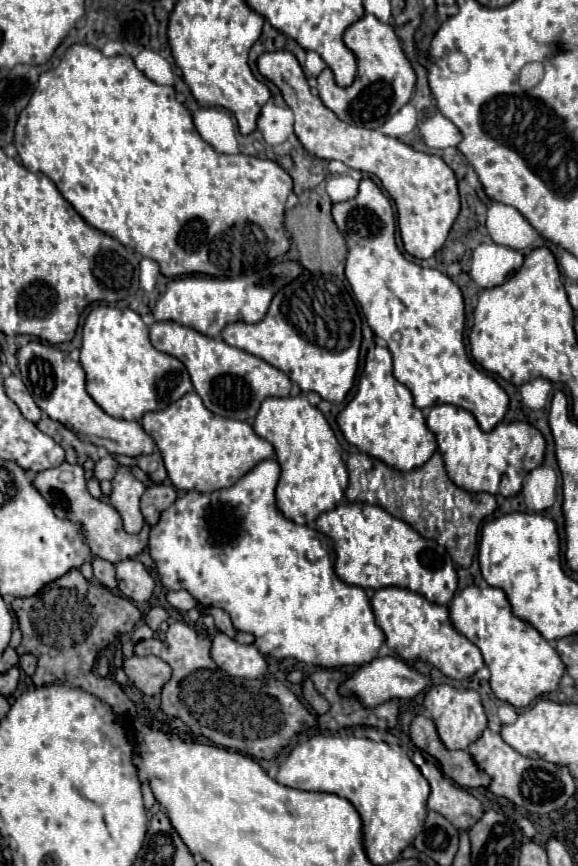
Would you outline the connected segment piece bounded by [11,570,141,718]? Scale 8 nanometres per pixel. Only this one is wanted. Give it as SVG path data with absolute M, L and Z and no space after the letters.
M71 570L59 580L47 584L39 594L31 598L15 598L11 606L23 632L23 644L17 652L29 652L39 662L33 674L35 686L65 682L105 700L121 716L137 716L137 706L125 696L117 682L93 674L101 648L105 648L117 634L133 630L135 622L141 618L141 612L129 600L115 596L101 584L87 582L79 570Z

